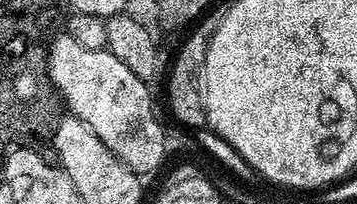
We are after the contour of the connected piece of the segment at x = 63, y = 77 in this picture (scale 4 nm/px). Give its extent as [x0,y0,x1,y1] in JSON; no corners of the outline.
[51,39,167,177]

